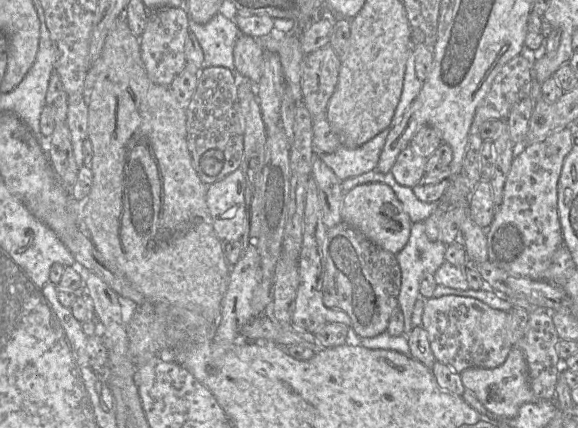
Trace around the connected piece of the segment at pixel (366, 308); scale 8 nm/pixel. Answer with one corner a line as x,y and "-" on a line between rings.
345,222
327,229
325,237
323,303
341,309
350,319
354,336
372,338
386,331
390,317
399,307
401,269
396,255
388,252

